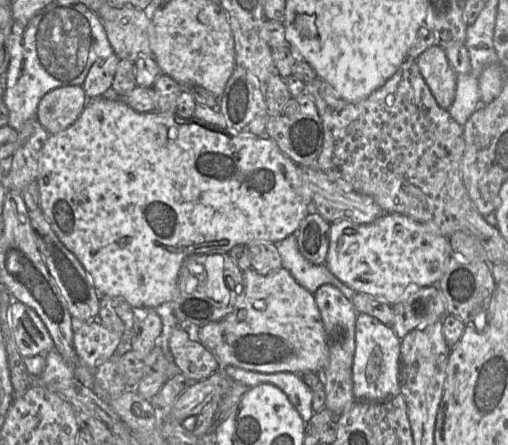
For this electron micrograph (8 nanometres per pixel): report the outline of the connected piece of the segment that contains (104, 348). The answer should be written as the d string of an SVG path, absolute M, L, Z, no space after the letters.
M98 317L78 326L73 335L79 359L91 370L115 354L120 340L131 341L131 331L120 336L105 327Z

